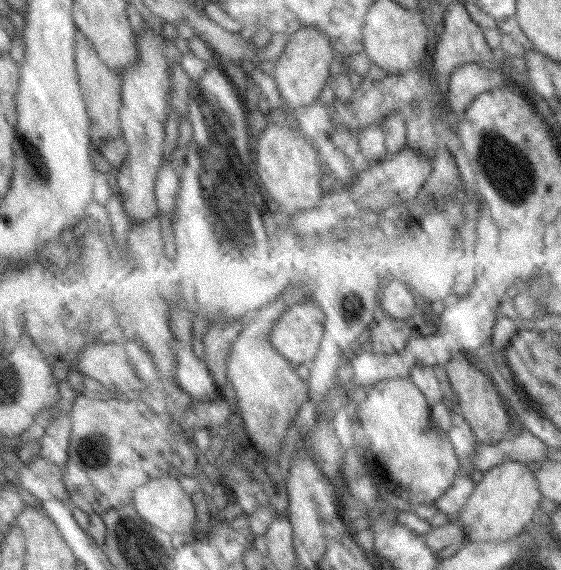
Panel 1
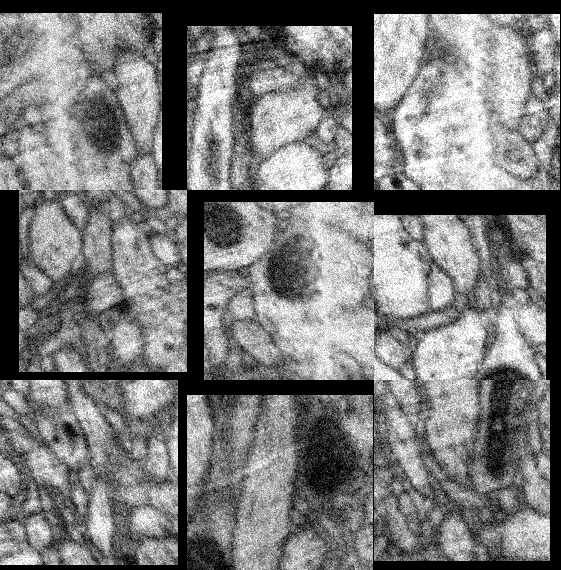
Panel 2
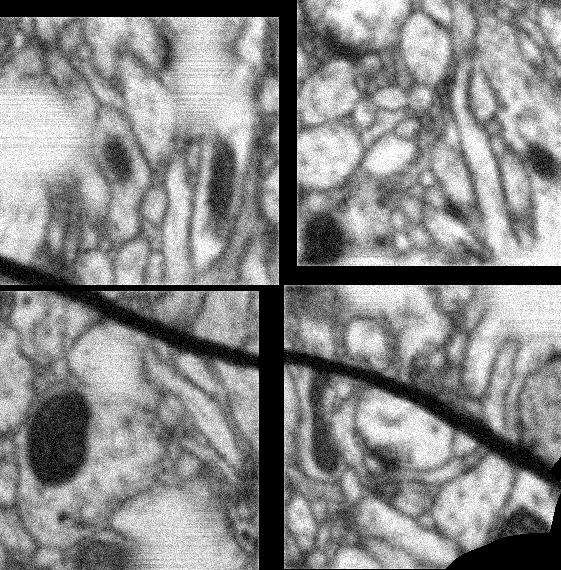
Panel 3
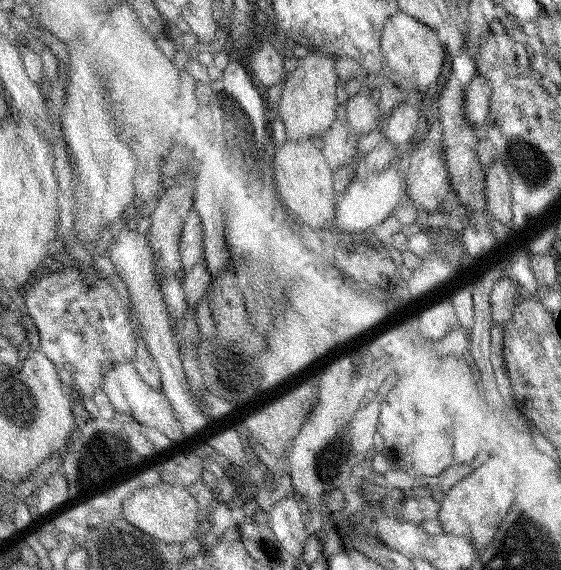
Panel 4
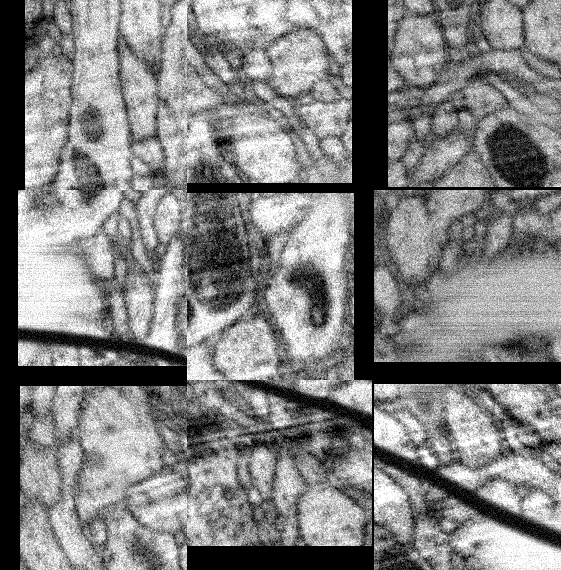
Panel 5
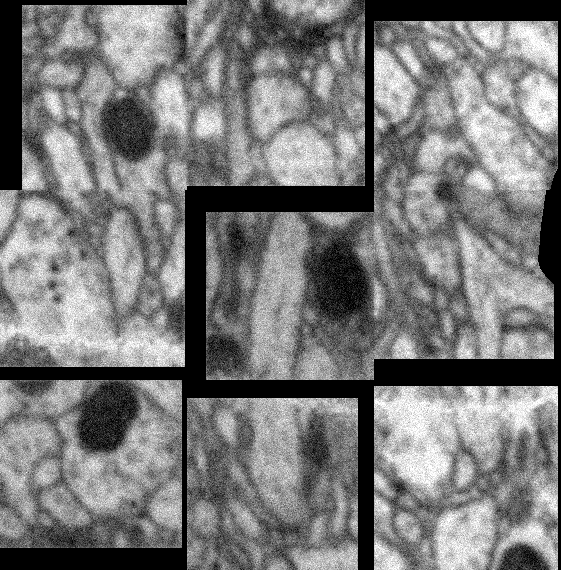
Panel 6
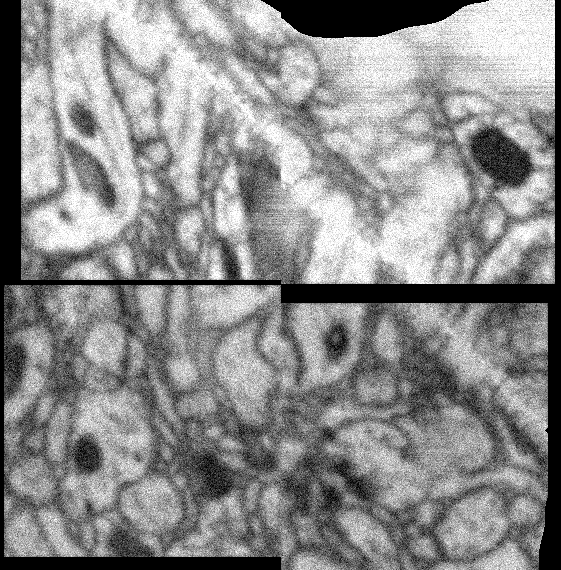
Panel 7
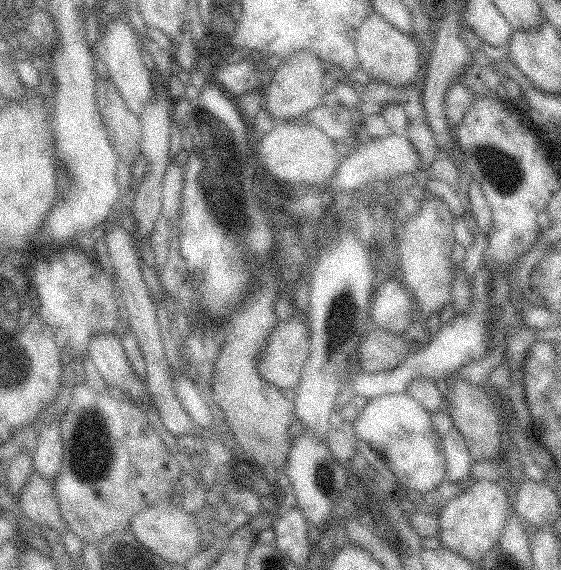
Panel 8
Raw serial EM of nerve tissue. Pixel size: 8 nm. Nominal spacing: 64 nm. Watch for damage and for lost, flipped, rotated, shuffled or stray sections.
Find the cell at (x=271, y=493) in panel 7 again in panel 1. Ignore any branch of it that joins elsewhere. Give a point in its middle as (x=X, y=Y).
(x=281, y=543)

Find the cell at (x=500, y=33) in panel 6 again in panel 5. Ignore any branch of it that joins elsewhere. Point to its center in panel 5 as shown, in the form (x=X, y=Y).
(x=501, y=23)

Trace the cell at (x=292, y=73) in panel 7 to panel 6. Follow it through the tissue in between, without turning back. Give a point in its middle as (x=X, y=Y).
(x=275, y=101)

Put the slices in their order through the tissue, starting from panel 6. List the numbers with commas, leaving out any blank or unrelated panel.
6, 2, 3, 4, 8, 1, 7, 5

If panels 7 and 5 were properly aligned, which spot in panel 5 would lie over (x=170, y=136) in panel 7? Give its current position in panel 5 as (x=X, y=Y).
(x=166, y=140)

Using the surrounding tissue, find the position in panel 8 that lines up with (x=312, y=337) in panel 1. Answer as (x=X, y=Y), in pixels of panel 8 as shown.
(x=293, y=360)

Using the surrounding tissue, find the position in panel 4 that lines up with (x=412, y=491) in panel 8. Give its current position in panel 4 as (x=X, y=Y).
(x=417, y=478)

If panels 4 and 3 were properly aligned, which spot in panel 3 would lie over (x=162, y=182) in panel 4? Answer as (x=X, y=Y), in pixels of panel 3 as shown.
(x=133, y=219)

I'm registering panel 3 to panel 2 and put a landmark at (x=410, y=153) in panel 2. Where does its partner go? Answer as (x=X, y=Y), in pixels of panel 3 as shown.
(x=19, y=301)

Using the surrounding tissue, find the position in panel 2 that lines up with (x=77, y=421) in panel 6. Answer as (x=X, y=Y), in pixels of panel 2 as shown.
(x=271, y=269)

